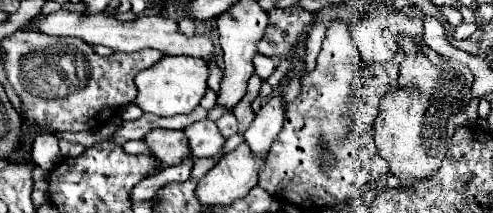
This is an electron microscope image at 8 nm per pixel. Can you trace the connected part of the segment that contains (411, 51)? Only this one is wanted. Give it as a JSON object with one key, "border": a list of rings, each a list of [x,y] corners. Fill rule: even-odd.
{"border":[[[398,36],[406,60],[400,66],[400,92],[382,96],[380,114],[374,122],[374,144],[378,154],[388,162],[388,172],[400,178],[400,186],[408,188],[422,178],[432,178],[446,156],[446,124],[468,104],[470,86],[464,84],[460,70],[450,66],[434,66],[424,56],[414,38]]]}

